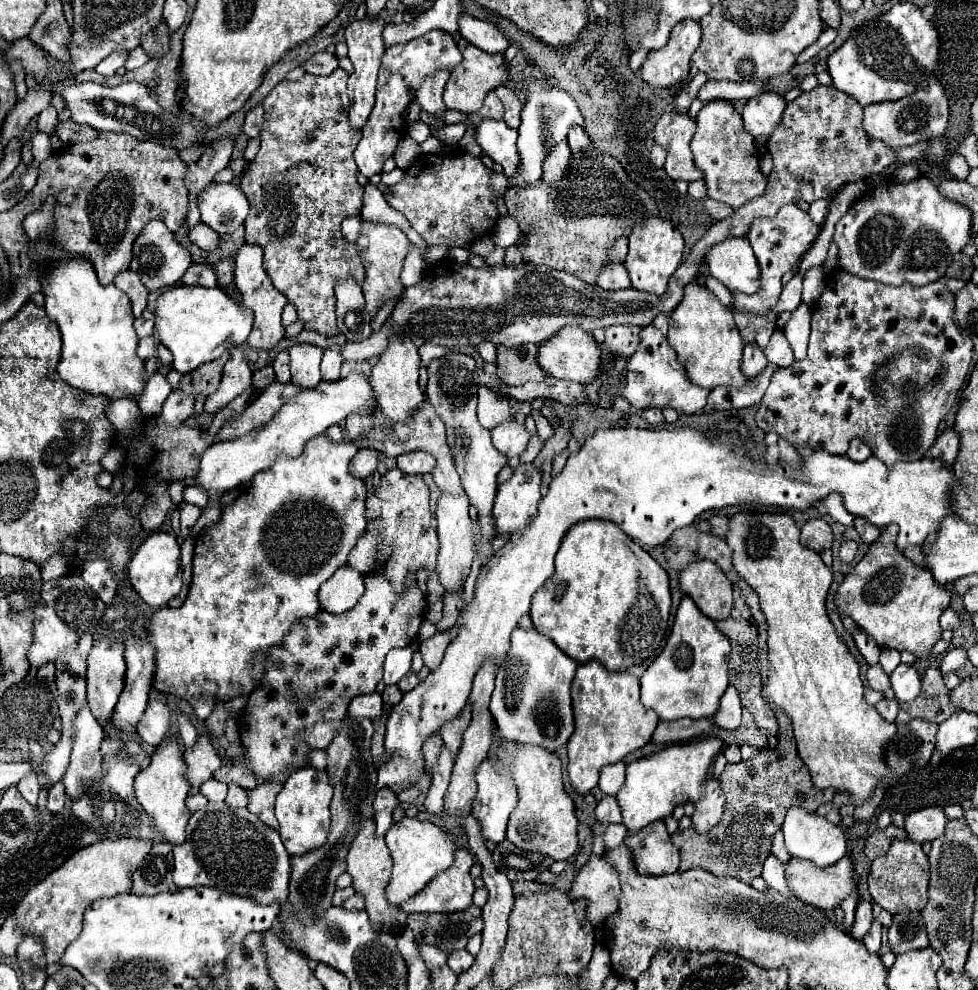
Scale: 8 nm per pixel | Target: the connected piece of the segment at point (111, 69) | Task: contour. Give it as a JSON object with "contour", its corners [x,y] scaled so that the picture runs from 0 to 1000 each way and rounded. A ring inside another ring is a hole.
{"contour":[[[119,51],[117,55],[112,55],[110,59],[106,59],[106,61],[100,65],[98,73],[104,75],[104,77],[117,77],[119,73],[123,73],[123,71],[127,69],[127,63],[131,61],[131,55],[133,55],[133,53],[129,53],[129,51]]]}

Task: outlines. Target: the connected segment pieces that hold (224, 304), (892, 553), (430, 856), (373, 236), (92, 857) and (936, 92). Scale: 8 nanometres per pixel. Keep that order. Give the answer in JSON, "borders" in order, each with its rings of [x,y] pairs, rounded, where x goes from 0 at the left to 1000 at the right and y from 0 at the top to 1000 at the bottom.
{"borders":[[[[180,289],[170,293],[162,301],[160,309],[160,333],[164,345],[176,356],[176,372],[184,378],[200,374],[204,368],[217,366],[223,349],[249,347],[258,327],[260,317],[249,309],[241,307],[227,291],[204,291],[204,289]]],[[[918,531],[902,533],[898,545],[888,560],[873,572],[857,594],[857,618],[869,622],[877,634],[890,640],[900,655],[933,659],[937,667],[945,667],[955,651],[963,644],[959,624],[971,612],[971,596],[955,592],[955,584],[941,572],[924,564],[916,554]]],[[[411,826],[409,830],[403,830],[395,840],[395,853],[403,869],[401,887],[395,897],[395,909],[401,915],[409,915],[413,909],[427,903],[446,883],[456,879],[462,873],[466,859],[464,846],[460,846],[450,834],[442,830],[429,830],[425,826]]],[[[370,222],[368,238],[366,238],[366,242],[362,246],[366,251],[366,257],[368,257],[372,273],[374,273],[374,283],[370,287],[370,293],[372,293],[376,315],[382,315],[384,309],[389,305],[393,305],[393,303],[397,305],[397,303],[409,301],[411,295],[413,295],[413,291],[409,289],[407,279],[409,279],[413,261],[417,257],[417,246],[419,246],[417,240],[415,240],[415,236],[409,230],[405,230],[403,226]]],[[[119,846],[104,848],[96,855],[88,855],[88,859],[80,859],[76,867],[67,869],[65,875],[55,879],[51,887],[45,887],[27,907],[20,911],[16,919],[16,927],[20,929],[27,943],[37,943],[45,952],[45,962],[49,974],[59,972],[74,949],[82,943],[86,919],[102,907],[115,907],[125,901],[133,901],[135,881],[143,875],[143,871],[153,861],[155,851],[139,848],[139,846]]],[[[953,79],[949,91],[937,91],[935,95],[918,103],[898,103],[894,107],[885,107],[883,109],[883,133],[888,135],[890,141],[900,141],[910,149],[930,147],[951,137],[965,135],[969,117],[971,117],[969,99],[963,87],[957,83],[957,79]]]]}

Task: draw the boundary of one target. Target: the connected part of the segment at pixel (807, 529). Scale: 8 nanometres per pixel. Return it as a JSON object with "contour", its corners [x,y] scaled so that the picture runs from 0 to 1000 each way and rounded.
{"contour":[[[826,525],[820,531],[820,539],[818,539],[818,549],[832,556],[832,558],[840,558],[845,554],[851,552],[851,535],[843,525]]]}

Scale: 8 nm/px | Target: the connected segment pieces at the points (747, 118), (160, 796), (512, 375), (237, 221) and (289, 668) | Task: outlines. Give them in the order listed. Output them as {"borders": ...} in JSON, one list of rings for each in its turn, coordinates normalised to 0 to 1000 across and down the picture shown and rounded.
{"borders":[[[[781,93],[765,101],[759,113],[763,133],[773,139],[787,137],[791,127],[798,123],[802,109],[804,109],[804,101],[793,93]]],[[[176,745],[170,754],[166,754],[166,758],[160,758],[155,762],[153,774],[149,778],[143,778],[139,790],[137,790],[137,802],[139,808],[143,810],[143,814],[147,816],[147,820],[155,826],[155,834],[157,838],[166,844],[168,851],[172,853],[186,853],[188,851],[188,842],[190,842],[190,834],[194,828],[194,818],[190,816],[190,804],[194,798],[194,792],[188,786],[188,770],[186,770],[186,762],[184,762],[184,754],[182,749]]],[[[509,349],[507,356],[507,378],[519,390],[536,390],[538,386],[554,386],[558,376],[548,364],[550,349],[517,352]]],[[[213,186],[202,198],[207,224],[227,236],[237,236],[254,218],[254,202],[239,186]]],[[[423,580],[411,604],[403,602],[395,584],[374,582],[374,600],[362,616],[350,622],[329,616],[321,624],[311,624],[290,644],[290,653],[264,661],[260,671],[268,673],[270,681],[245,725],[245,747],[256,778],[274,786],[299,772],[313,772],[315,762],[301,749],[301,741],[325,727],[350,727],[362,703],[382,699],[391,687],[395,661],[425,646],[434,618],[436,606]]]]}

